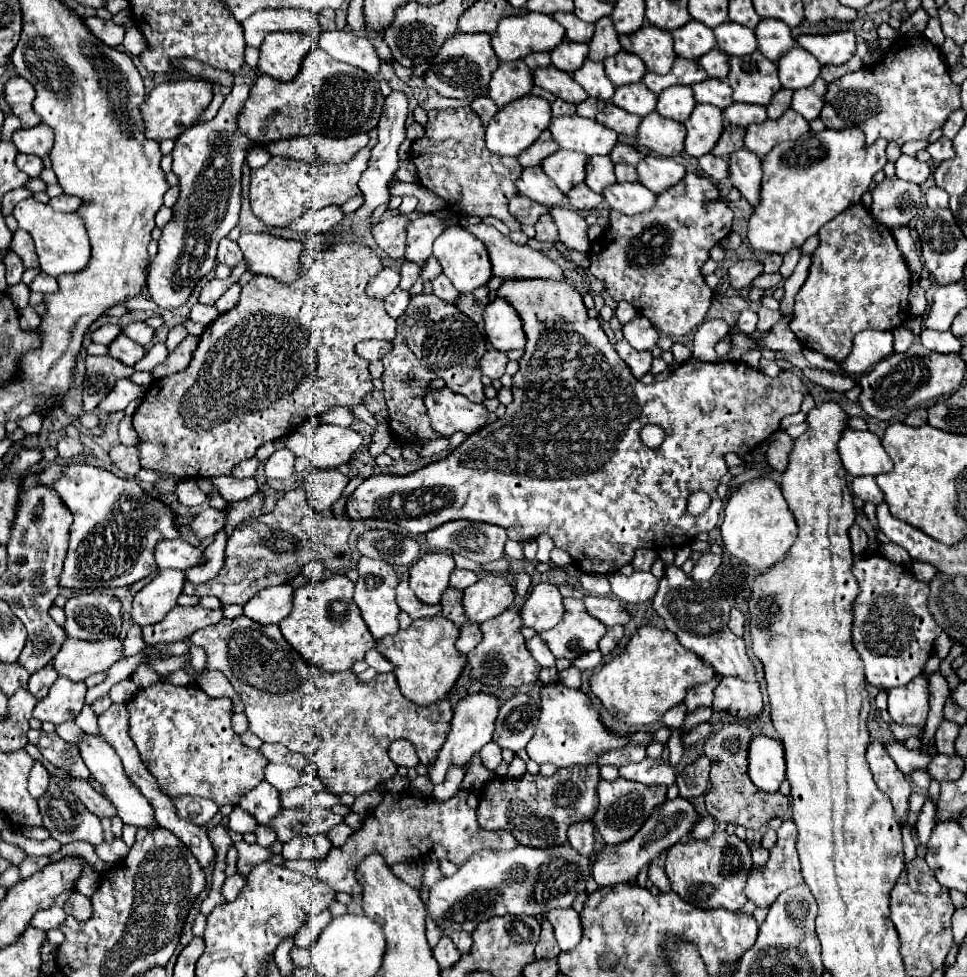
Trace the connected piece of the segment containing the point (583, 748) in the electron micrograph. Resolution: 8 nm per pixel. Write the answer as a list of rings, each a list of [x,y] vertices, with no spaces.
[[[555,681],[541,689],[539,723],[537,723],[533,739],[527,743],[525,749],[529,757],[537,761],[539,765],[553,763],[555,767],[569,767],[569,765],[589,767],[589,765],[597,765],[597,759],[609,751],[625,749],[627,745],[649,747],[651,743],[655,743],[655,739],[647,731],[635,731],[635,733],[621,735],[621,733],[607,729],[601,721],[601,713],[597,711],[597,707],[591,703],[591,699],[583,691],[569,689],[563,683]]]

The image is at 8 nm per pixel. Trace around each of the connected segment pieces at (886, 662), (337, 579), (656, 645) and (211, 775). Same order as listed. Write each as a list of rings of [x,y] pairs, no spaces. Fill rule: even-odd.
[[[867,553],[853,563],[853,575],[859,581],[861,589],[861,593],[853,601],[853,647],[865,663],[865,681],[881,689],[907,685],[913,677],[921,675],[927,659],[933,653],[933,641],[943,633],[943,629],[935,623],[935,617],[931,617],[931,611],[927,607],[929,583],[919,581],[913,573],[903,571],[907,571],[903,565],[891,563],[881,553]]]
[[[333,575],[327,581],[299,587],[293,595],[291,615],[279,625],[283,637],[297,653],[315,667],[331,673],[351,669],[355,661],[363,659],[363,655],[375,647],[375,641],[371,641],[373,637],[367,633],[365,621],[361,619],[359,607],[353,601],[353,589],[355,583],[345,575]]]
[[[643,625],[631,635],[625,649],[609,663],[595,671],[591,677],[591,691],[601,699],[611,715],[625,721],[627,725],[645,727],[661,721],[663,713],[683,703],[689,689],[701,683],[709,683],[715,677],[715,669],[703,659],[685,649],[675,633]]]
[[[153,683],[137,691],[137,695],[127,703],[127,711],[129,711],[129,735],[137,745],[141,761],[145,763],[149,773],[157,779],[159,789],[163,789],[163,793],[169,797],[193,795],[211,799],[219,807],[225,803],[235,805],[235,797],[239,797],[239,793],[257,787],[265,779],[263,769],[267,767],[267,761],[263,765],[263,753],[259,749],[245,747],[239,741],[239,735],[233,733],[231,729],[229,697],[211,699],[197,685],[175,687],[171,683]]]

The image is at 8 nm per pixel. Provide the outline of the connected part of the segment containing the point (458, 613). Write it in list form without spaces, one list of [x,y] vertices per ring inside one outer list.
[[[447,587],[447,589],[443,591],[443,597],[441,597],[441,615],[447,617],[449,621],[453,621],[457,627],[465,623],[465,621],[463,621],[461,597],[463,597],[463,591],[453,589],[453,587]]]

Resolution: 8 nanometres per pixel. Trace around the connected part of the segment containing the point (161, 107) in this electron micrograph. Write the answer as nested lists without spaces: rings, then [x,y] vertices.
[[[177,79],[157,83],[145,99],[145,103],[141,105],[141,113],[147,123],[147,137],[155,141],[179,137],[187,127],[191,127],[197,121],[197,117],[211,103],[211,99],[213,83],[207,79]]]

